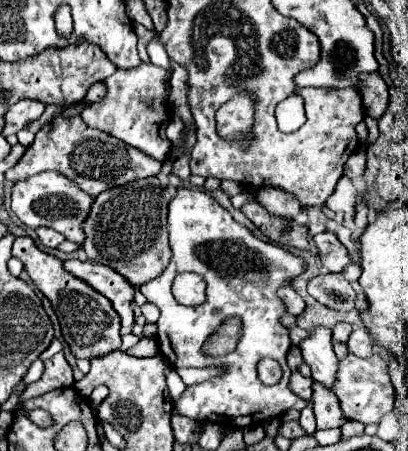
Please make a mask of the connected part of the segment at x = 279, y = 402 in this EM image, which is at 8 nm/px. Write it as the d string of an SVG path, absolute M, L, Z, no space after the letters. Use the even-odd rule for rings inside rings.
M179 188L177 196L169 202L167 230L169 246L173 252L171 262L161 276L139 288L143 296L157 304L161 310L157 320L159 352L163 352L173 368L225 368L225 372L213 380L187 386L177 402L179 412L199 422L215 422L215 414L219 414L231 426L243 428L257 424L267 416L275 418L287 410L303 410L309 406L307 400L293 394L287 386L291 370L285 364L285 354L291 348L291 340L289 330L279 322L285 306L275 294L281 284L287 284L291 278L303 272L303 260L277 244L255 238L245 226L237 224L225 208L221 208L209 194L205 194L205 190L199 188ZM181 272L195 272L205 278L207 300L201 306L187 308L175 302L171 286L175 276ZM227 316L241 316L243 320L239 346L235 352L225 354L223 358L203 358L203 342ZM263 356L277 360L283 368L283 378L275 386L265 386L257 378L255 366Z

